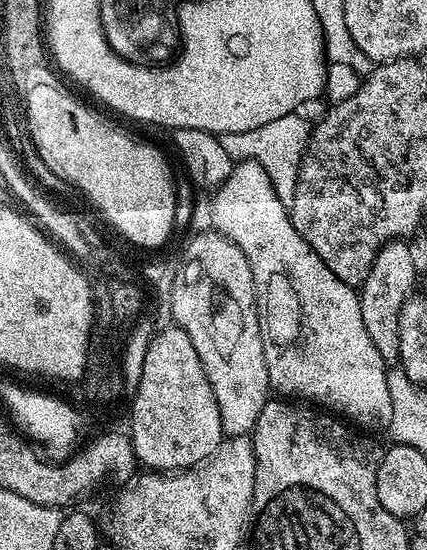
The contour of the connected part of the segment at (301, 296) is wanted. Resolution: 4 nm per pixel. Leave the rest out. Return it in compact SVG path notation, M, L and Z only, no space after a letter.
M238 161L232 167L229 178L225 178L225 182L214 189L212 196L215 196L211 200L214 231L232 240L241 254L245 254L249 270L253 270L261 342L272 389L280 397L310 402L336 417L346 418L360 429L387 430L393 416L393 402L387 385L389 368L366 332L361 318L359 292L341 282L341 278L337 278L337 274L333 274L333 270L329 270L329 266L321 262L309 242L305 242L305 238L297 234L288 207L283 200L277 198L269 174L265 174L265 170L261 170L257 162Z

